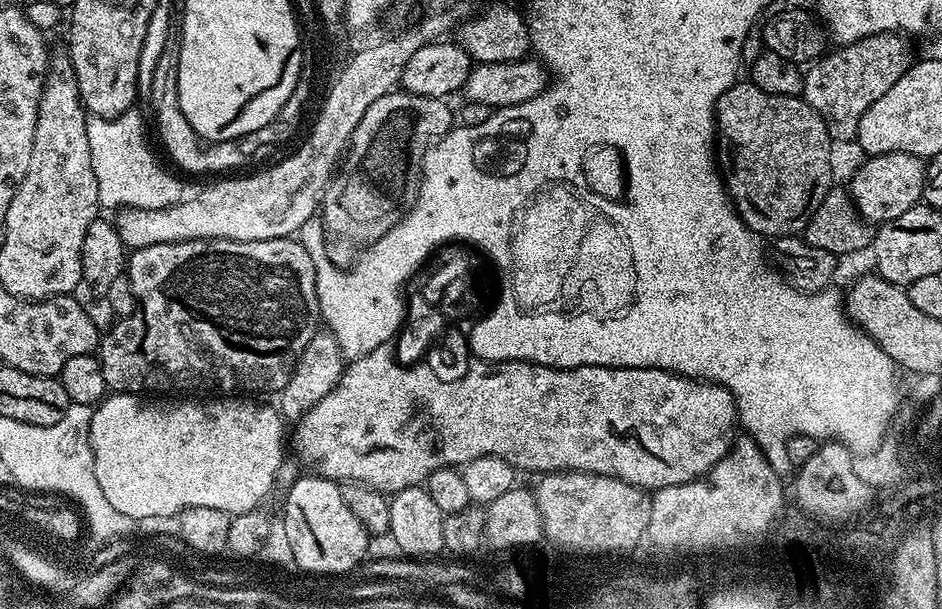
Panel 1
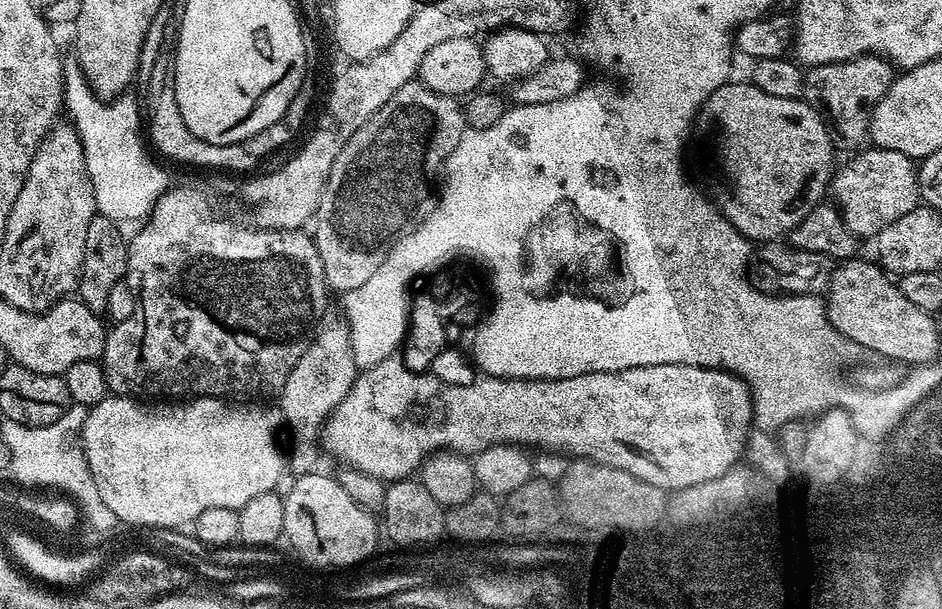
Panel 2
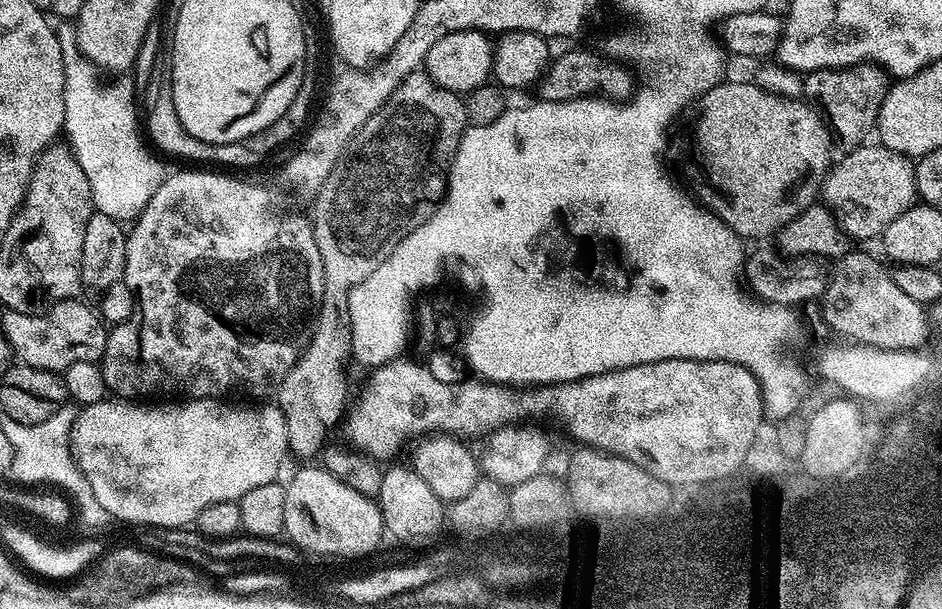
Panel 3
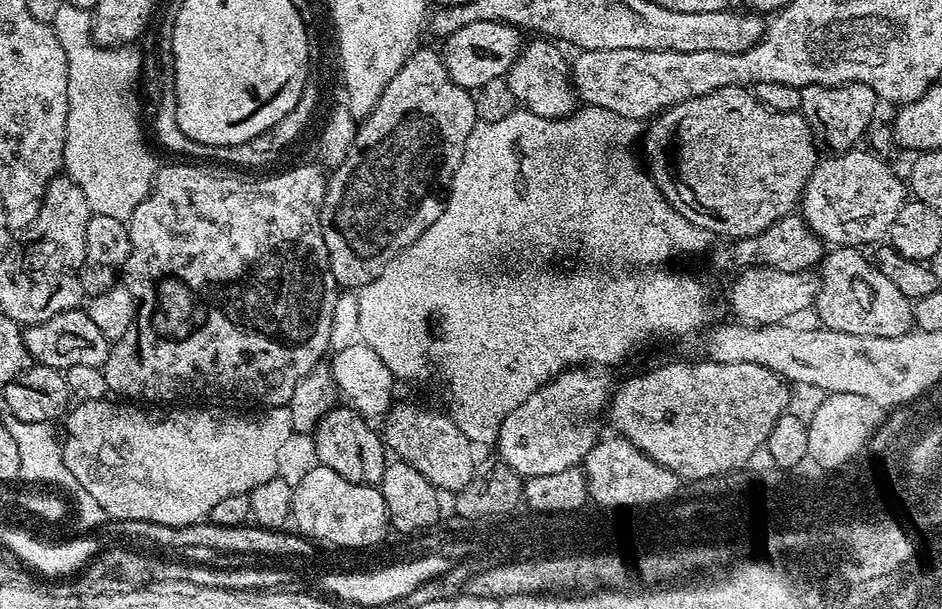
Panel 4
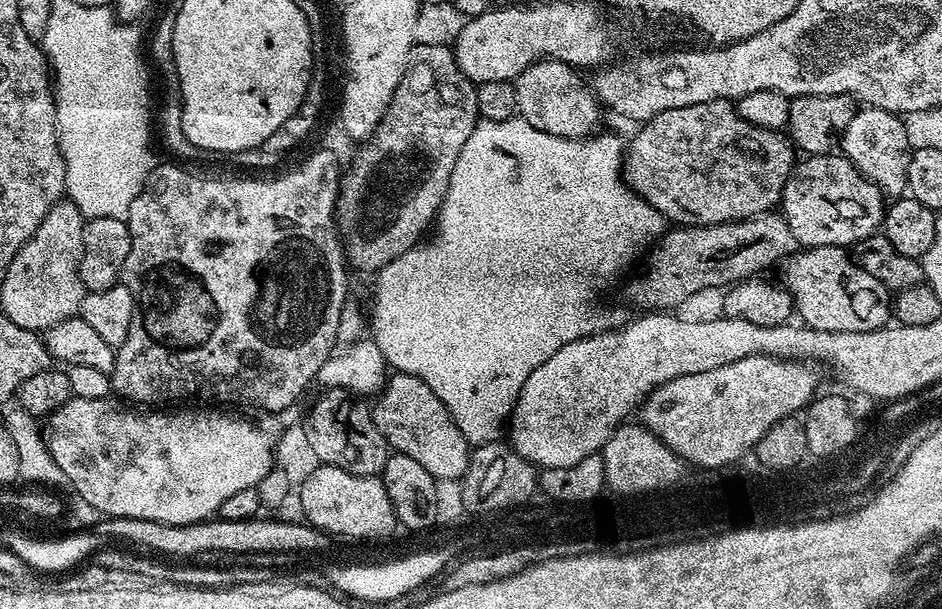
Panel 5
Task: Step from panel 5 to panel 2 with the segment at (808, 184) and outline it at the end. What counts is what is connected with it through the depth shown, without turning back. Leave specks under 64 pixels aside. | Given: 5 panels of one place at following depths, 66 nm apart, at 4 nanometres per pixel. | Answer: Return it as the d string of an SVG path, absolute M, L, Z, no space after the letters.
M875 146L865 147L853 156L856 156L853 160L835 169L830 196L833 196L831 199L835 207L840 209L844 225L857 238L874 238L882 229L890 226L890 222L902 218L902 214L910 214L910 210L921 203L918 164L913 157L898 150Z

